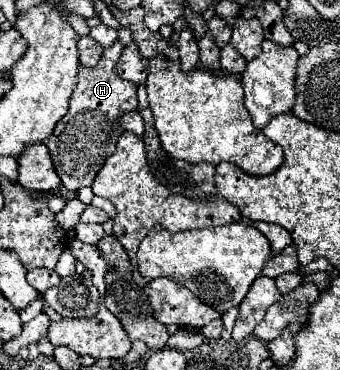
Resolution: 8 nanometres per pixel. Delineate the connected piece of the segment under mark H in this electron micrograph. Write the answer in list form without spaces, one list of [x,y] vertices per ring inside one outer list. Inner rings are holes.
[[[115,41],[113,47],[103,51],[99,63],[93,69],[79,67],[79,81],[69,99],[69,111],[57,123],[51,137],[45,141],[51,153],[53,167],[61,177],[61,183],[69,191],[77,191],[93,183],[105,159],[115,151],[117,139],[121,135],[119,119],[125,113],[137,109],[137,85],[121,79],[115,71],[121,51],[123,51],[123,45]]]

